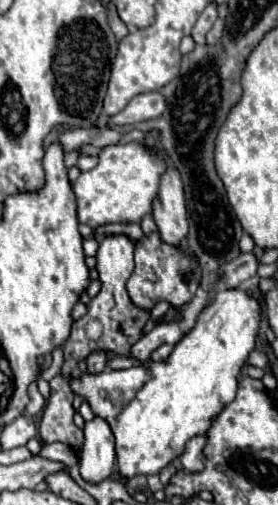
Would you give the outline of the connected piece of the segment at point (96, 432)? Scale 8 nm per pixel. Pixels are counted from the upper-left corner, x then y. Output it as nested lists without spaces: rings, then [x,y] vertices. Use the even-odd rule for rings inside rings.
[[[94,418],[84,426],[84,446],[80,450],[80,474],[86,482],[98,484],[112,476],[116,452],[114,434],[102,418]]]

